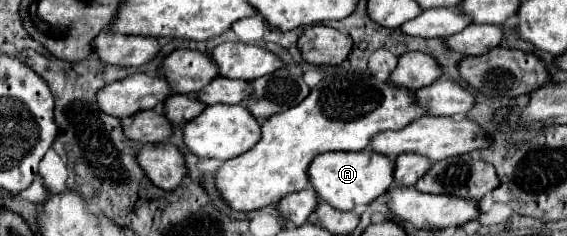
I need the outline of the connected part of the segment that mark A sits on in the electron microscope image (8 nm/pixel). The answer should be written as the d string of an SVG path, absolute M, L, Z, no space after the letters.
M323 153L309 165L309 183L321 201L327 201L337 211L353 211L369 205L375 197L383 195L393 183L393 161L381 153Z

